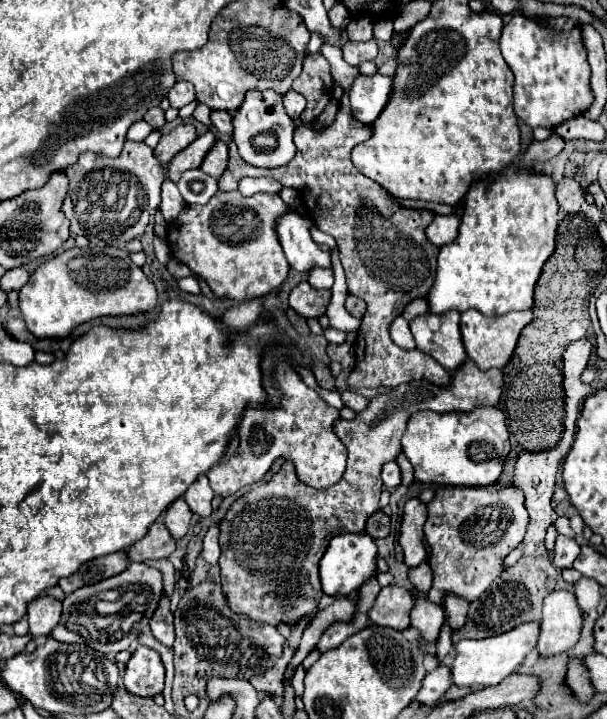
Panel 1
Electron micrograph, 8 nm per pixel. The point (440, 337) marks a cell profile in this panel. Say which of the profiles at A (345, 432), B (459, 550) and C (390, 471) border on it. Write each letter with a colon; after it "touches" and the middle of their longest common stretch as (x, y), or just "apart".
A: touches (458, 366)
B: apart
C: apart

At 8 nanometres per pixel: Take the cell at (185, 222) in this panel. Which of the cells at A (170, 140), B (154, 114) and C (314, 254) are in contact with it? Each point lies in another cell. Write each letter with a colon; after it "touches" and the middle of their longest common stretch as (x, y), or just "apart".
A: apart
B: apart
C: touches (278, 239)

